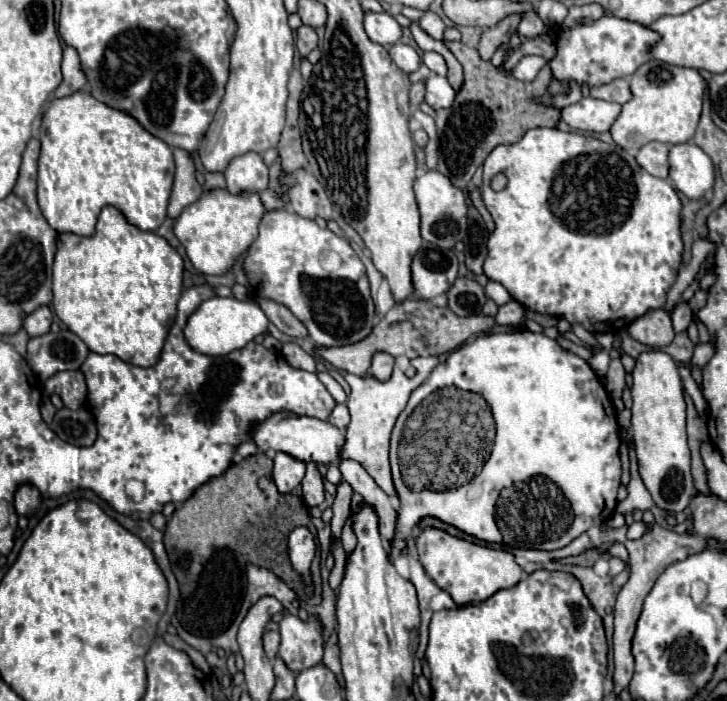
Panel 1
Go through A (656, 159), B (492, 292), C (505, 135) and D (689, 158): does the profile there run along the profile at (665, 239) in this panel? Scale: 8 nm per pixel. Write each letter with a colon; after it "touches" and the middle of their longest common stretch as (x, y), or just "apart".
A: touches (642, 167)
B: touches (503, 286)
C: touches (518, 140)
D: touches (673, 185)

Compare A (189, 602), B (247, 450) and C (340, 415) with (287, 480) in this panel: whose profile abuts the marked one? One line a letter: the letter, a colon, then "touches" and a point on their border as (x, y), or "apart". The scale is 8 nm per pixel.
A: touches (275, 483)
B: apart
C: apart

